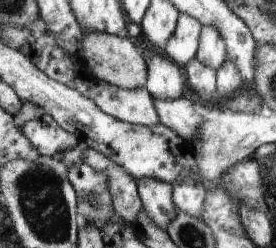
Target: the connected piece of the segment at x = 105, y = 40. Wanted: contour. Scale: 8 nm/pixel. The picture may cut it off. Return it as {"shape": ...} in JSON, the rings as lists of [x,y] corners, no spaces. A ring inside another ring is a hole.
{"shape":[[[84,31],[81,58],[87,72],[99,80],[120,86],[124,89],[145,87],[148,81],[148,62],[145,54],[135,48],[135,44],[127,38],[120,38],[111,33]]]}

